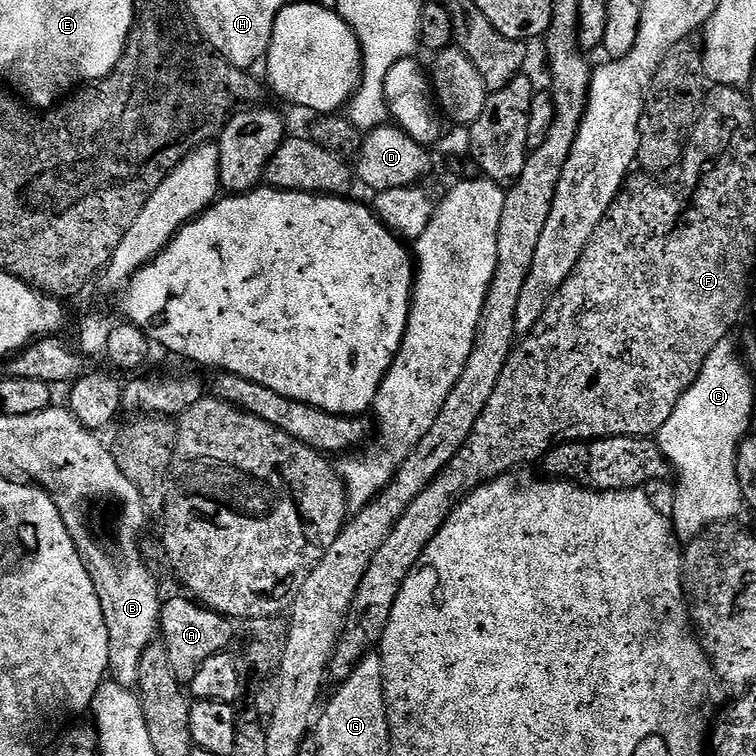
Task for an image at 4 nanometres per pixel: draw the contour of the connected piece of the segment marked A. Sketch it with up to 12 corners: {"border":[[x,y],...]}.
{"border":[[189,597],[165,599],[159,631],[174,676],[192,681],[233,624]]}

